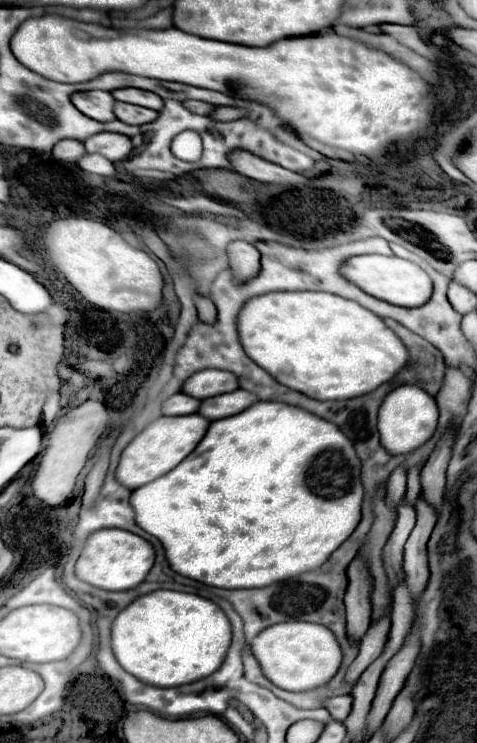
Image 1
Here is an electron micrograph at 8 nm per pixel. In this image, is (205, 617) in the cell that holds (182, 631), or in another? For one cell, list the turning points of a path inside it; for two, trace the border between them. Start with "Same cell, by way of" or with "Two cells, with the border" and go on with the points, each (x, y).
Same cell, by way of (195, 626)

